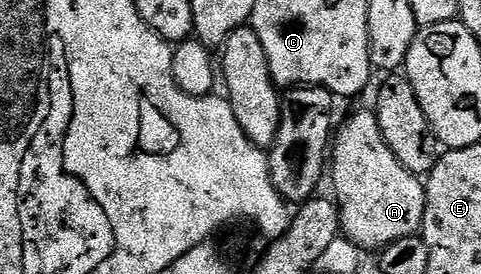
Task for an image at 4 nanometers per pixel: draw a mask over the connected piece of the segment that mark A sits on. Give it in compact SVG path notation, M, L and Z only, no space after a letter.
M373 110L358 111L339 131L337 128L332 139L332 171L333 167L332 195L338 205L338 216L342 218L341 234L350 239L359 249L377 252L390 243L421 232L426 204L426 188L423 180L408 169L404 169L400 161L396 161L396 153L388 149L384 141L384 133L380 133L377 114Z

